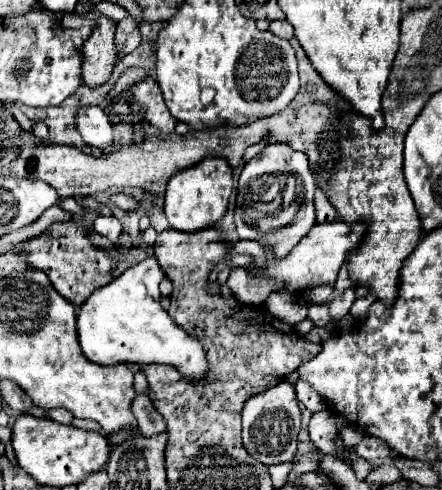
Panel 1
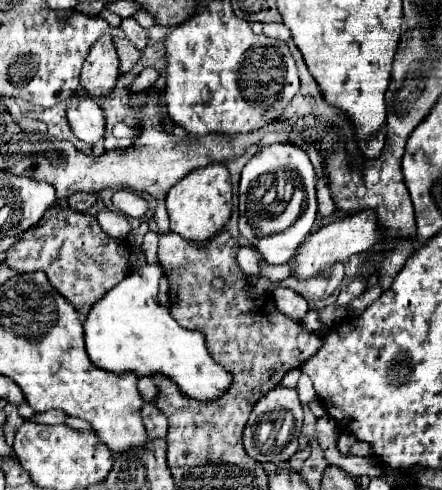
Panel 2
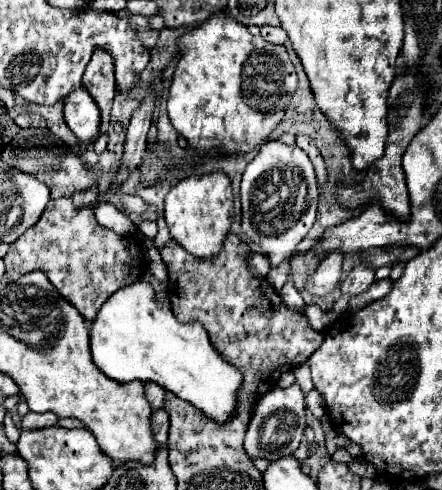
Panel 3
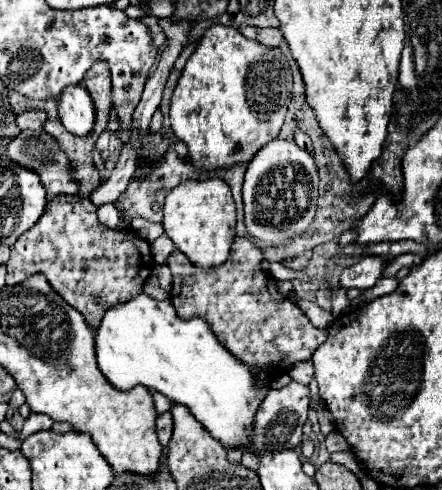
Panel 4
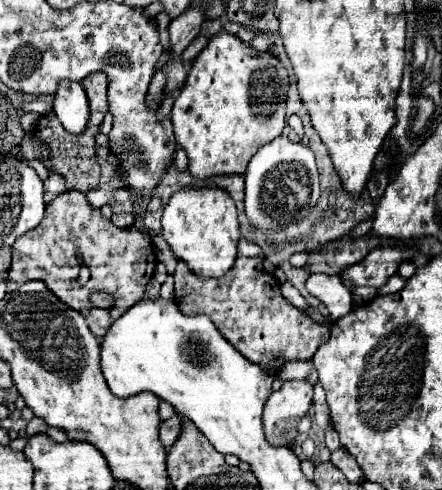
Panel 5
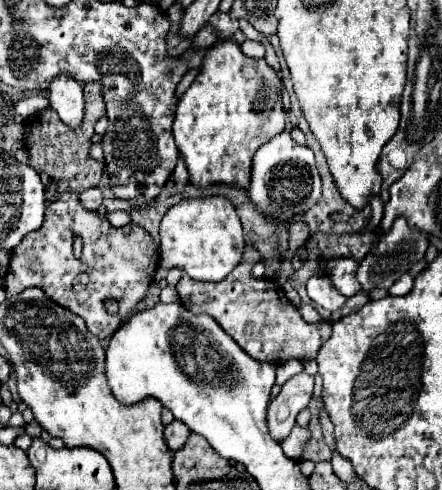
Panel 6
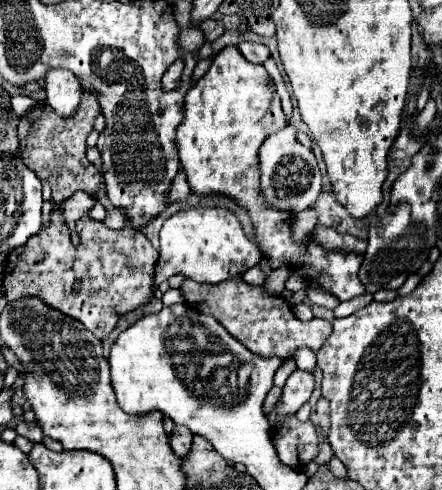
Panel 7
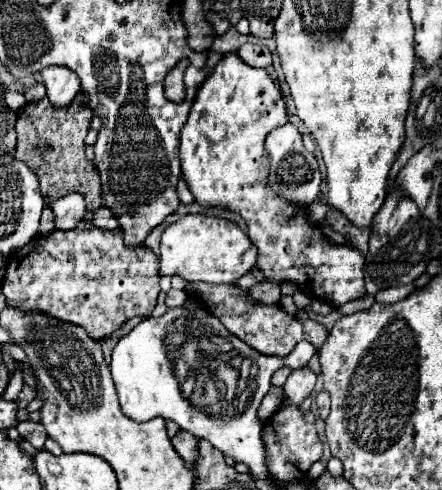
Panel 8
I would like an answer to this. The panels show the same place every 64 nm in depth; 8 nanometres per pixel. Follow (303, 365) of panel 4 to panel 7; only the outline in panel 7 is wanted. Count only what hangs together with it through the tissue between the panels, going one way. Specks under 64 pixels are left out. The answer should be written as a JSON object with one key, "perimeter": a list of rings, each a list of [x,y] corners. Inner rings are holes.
{"perimeter":[[[284,360],[284,362],[282,362],[282,366],[276,370],[274,384],[276,384],[278,388],[282,388],[282,386],[284,386],[284,382],[286,382],[286,378],[288,378],[296,368],[298,368],[298,366],[296,366],[296,362],[294,362],[294,360]]]}

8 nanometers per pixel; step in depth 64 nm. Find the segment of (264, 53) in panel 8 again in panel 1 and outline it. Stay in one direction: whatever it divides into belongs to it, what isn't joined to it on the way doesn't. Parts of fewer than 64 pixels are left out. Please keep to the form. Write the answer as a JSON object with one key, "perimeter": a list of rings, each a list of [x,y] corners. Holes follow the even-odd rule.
{"perimeter":[[[274,20],[274,22],[270,24],[270,30],[272,30],[272,32],[276,32],[276,34],[280,34],[280,36],[282,36],[282,38],[286,38],[286,40],[292,40],[292,38],[294,38],[292,24],[290,24],[290,22],[286,22],[286,20]]]}

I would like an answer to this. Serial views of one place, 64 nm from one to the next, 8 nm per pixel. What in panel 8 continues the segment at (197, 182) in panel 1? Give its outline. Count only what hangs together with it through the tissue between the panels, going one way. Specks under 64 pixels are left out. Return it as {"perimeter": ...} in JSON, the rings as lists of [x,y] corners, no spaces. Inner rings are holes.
{"perimeter":[[[186,214],[178,222],[170,224],[162,234],[160,276],[178,274],[188,282],[234,284],[240,276],[256,266],[256,258],[256,246],[236,222],[206,214]]]}

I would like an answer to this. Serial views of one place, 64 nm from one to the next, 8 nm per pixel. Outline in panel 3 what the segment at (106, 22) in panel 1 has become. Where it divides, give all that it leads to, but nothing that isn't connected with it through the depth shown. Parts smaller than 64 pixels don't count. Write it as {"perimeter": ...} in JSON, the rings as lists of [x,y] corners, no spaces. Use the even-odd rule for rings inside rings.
{"perimeter":[[[96,48],[82,76],[82,88],[96,100],[102,112],[102,132],[108,130],[110,124],[110,106],[116,94],[114,80],[114,60],[112,54],[104,48]]]}

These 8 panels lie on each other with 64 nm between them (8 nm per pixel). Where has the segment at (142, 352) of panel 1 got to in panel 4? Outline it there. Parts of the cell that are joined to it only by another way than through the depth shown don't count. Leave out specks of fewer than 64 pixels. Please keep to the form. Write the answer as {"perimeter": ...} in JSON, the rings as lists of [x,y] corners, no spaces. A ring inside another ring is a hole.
{"perimeter":[[[140,292],[126,302],[110,306],[104,312],[100,326],[96,328],[94,338],[98,368],[118,390],[130,390],[136,384],[158,390],[172,402],[188,406],[192,414],[206,426],[206,430],[224,446],[240,446],[242,450],[246,450],[256,408],[260,406],[260,400],[266,396],[268,388],[258,386],[254,376],[250,374],[250,368],[246,368],[246,364],[230,356],[226,348],[222,348],[222,344],[216,340],[216,336],[202,318],[180,320],[170,300],[158,302],[146,292]]]}

